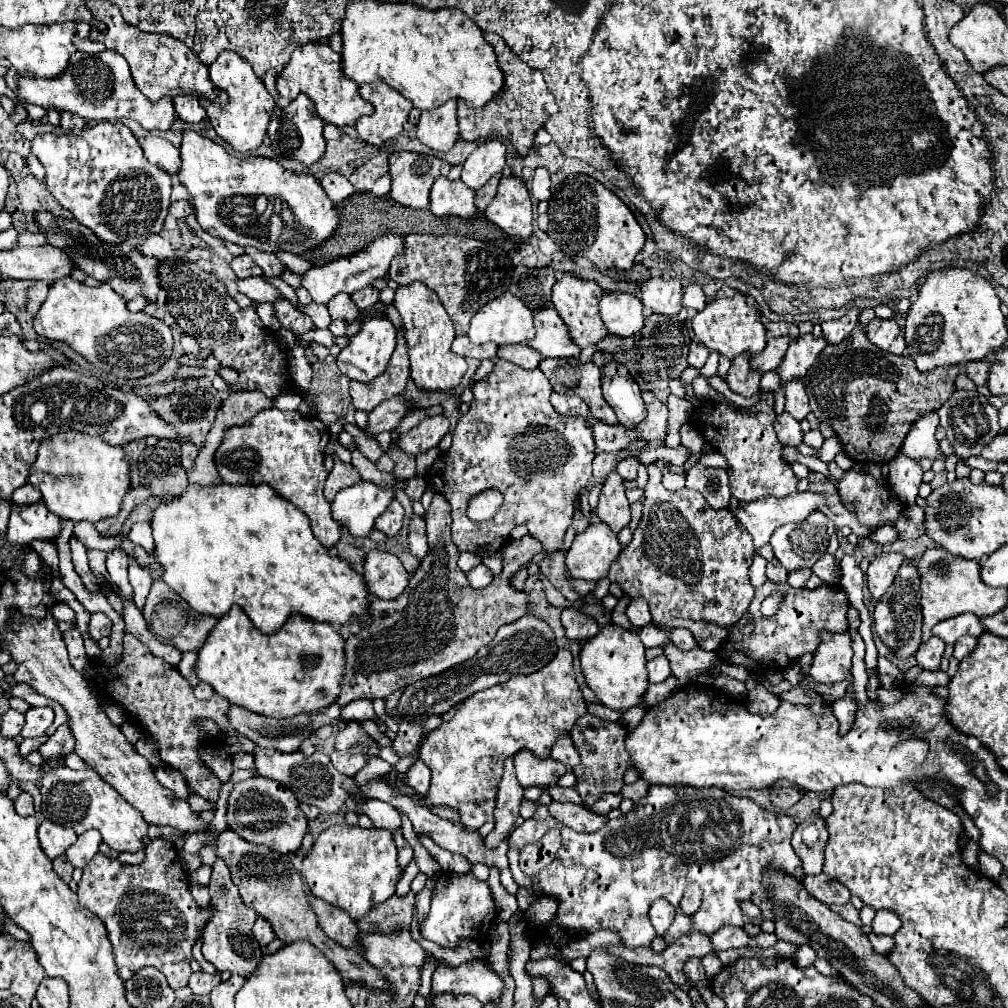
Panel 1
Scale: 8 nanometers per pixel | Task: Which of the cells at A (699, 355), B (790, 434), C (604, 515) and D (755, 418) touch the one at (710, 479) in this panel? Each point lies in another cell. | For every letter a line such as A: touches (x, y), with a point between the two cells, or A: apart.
A: apart
B: apart
C: apart
D: touches (729, 483)

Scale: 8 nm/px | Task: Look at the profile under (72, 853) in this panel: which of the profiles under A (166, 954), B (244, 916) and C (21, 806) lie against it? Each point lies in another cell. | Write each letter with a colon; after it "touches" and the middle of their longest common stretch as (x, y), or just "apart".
A: touches (91, 860)
B: apart
C: apart

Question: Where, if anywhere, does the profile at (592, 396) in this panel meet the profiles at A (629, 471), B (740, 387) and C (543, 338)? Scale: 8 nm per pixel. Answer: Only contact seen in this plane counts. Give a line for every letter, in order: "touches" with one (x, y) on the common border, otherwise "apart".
A: apart
B: apart
C: touches (561, 357)

